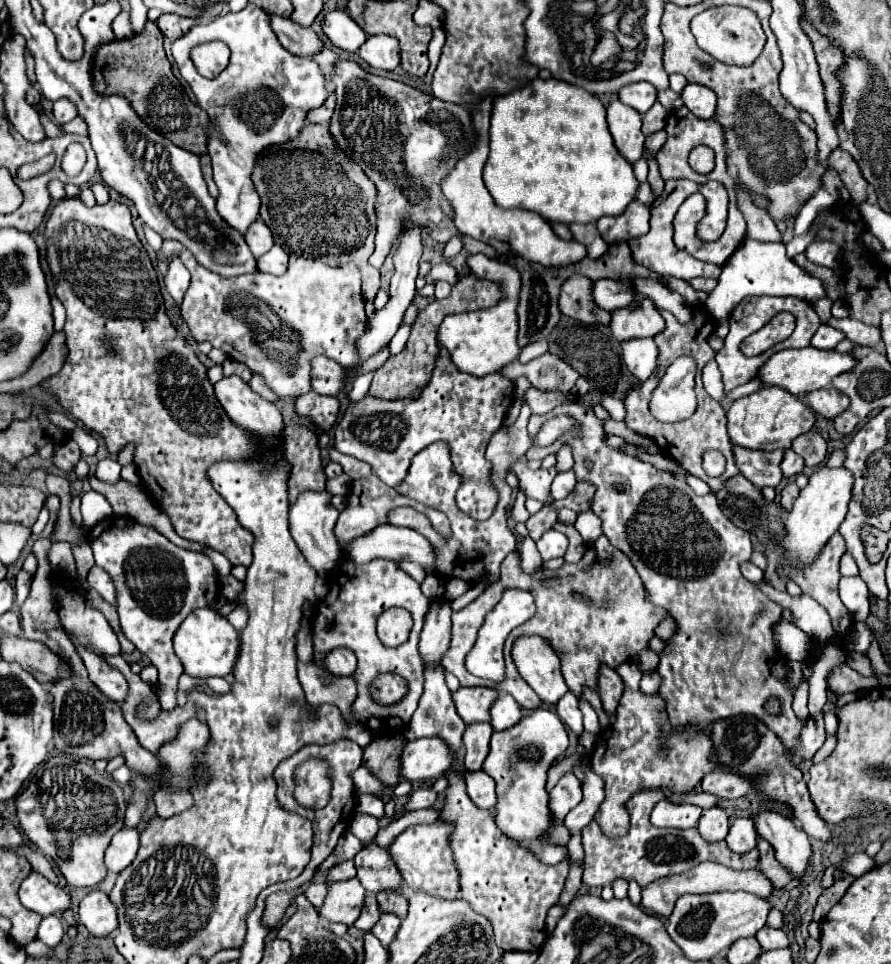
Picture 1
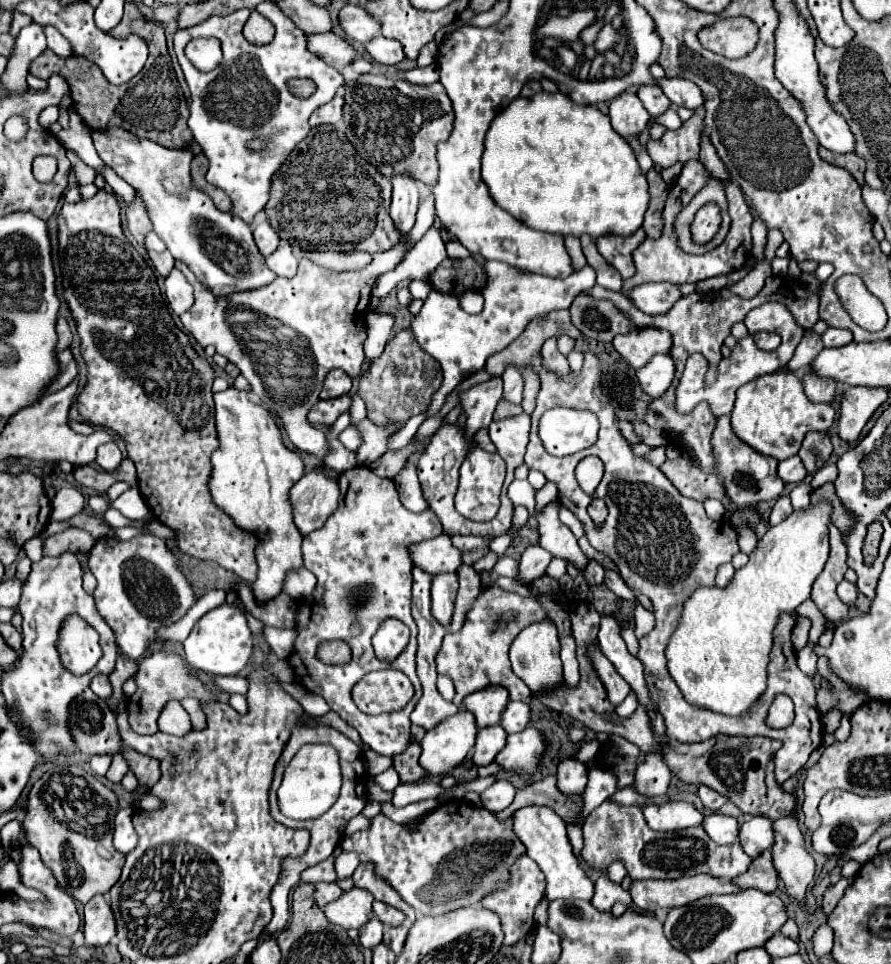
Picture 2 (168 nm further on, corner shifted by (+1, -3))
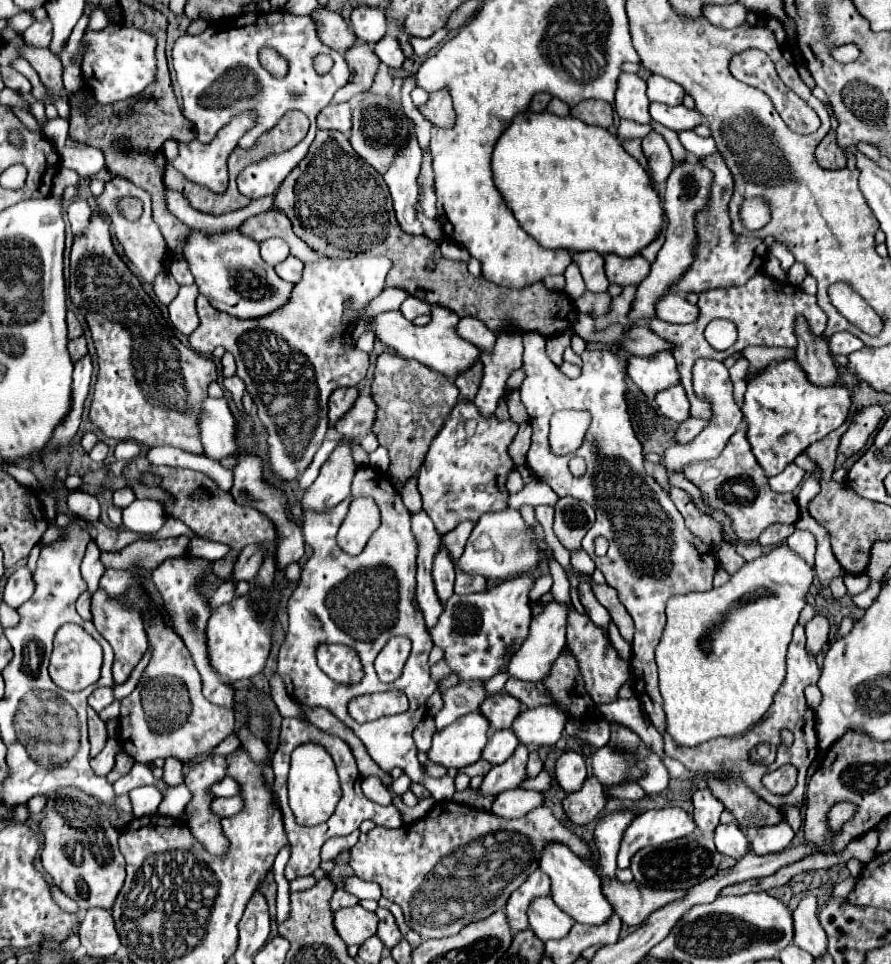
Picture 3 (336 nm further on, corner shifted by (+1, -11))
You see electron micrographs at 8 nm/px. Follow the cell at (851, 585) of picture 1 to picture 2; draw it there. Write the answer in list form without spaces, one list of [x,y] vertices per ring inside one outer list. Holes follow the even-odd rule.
[[[841,581],[839,583],[839,587],[837,587],[837,595],[839,595],[839,599],[845,603],[845,605],[853,605],[855,601],[857,601],[857,595],[859,595],[859,591],[857,591],[857,585],[855,583],[849,583],[849,581]]]

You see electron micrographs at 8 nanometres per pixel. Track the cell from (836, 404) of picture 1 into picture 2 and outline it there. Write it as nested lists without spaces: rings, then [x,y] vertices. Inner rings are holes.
[[[807,373],[803,377],[803,389],[805,395],[813,401],[813,403],[833,403],[835,401],[835,381],[827,381],[821,377],[813,377],[811,373]]]

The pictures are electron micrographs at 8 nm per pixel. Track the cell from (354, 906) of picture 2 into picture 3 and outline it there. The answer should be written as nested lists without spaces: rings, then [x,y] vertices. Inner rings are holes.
[[[361,905],[335,911],[335,929],[347,945],[361,945],[377,933],[377,915]]]

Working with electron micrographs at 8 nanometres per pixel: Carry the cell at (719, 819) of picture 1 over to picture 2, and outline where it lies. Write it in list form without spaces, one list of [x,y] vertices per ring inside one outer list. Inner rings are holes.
[[[709,813],[709,815],[705,815],[703,829],[715,843],[727,845],[727,843],[735,843],[737,841],[739,825],[737,825],[737,819],[731,817],[731,815]]]

